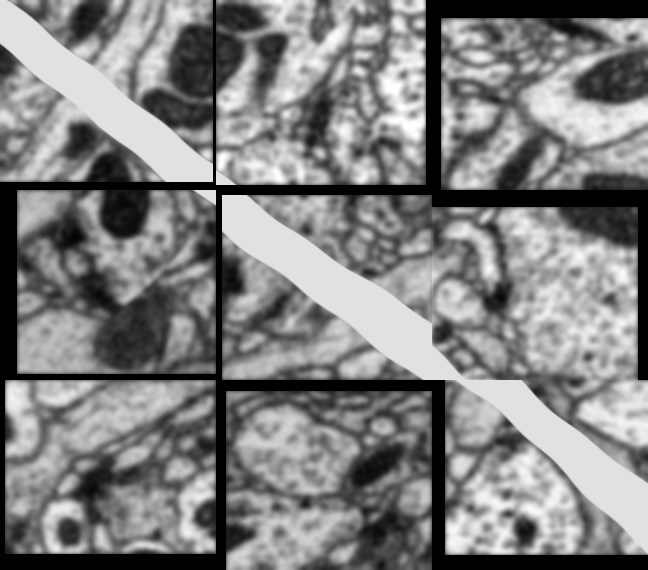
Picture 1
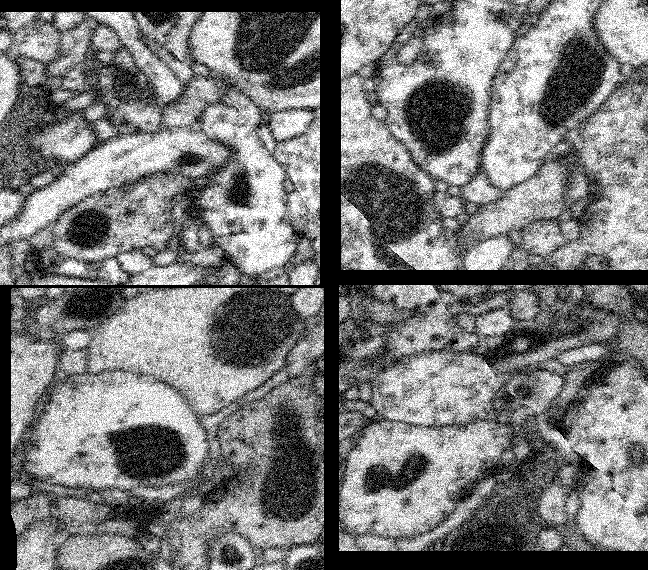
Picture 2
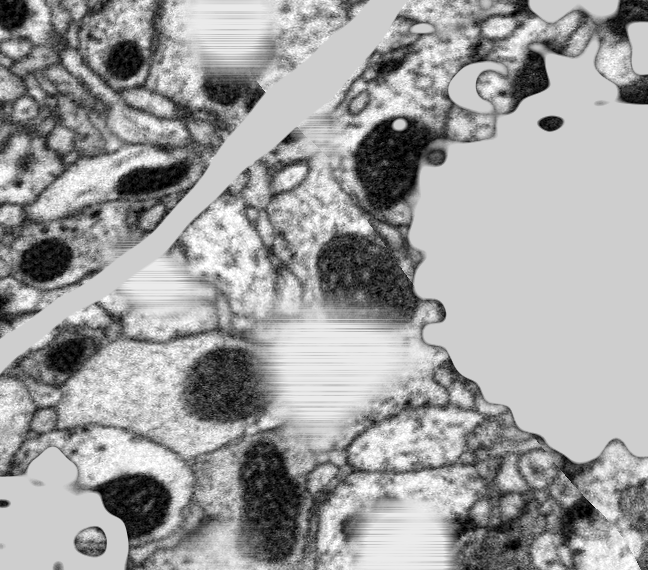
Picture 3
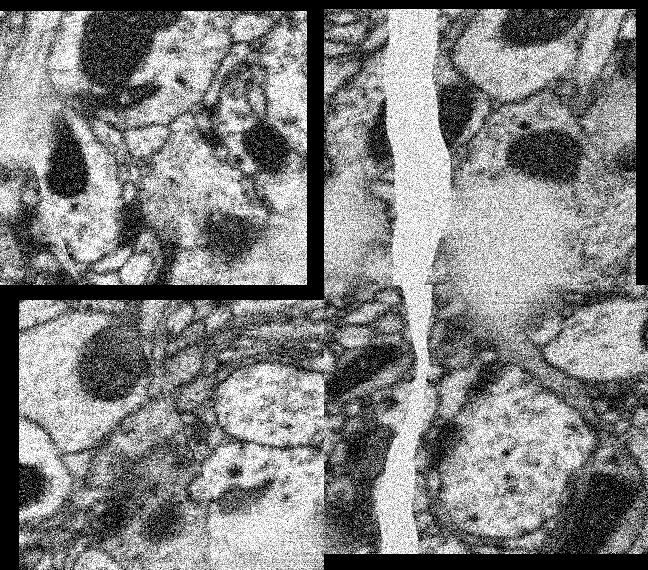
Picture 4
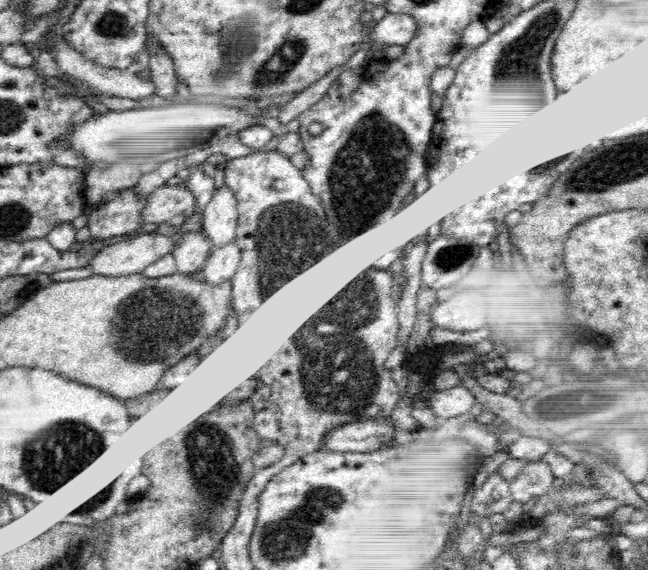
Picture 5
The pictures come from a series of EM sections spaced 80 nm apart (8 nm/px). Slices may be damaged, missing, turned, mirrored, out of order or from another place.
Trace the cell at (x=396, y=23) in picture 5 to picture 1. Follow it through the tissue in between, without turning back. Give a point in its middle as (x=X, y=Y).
(x=367, y=32)

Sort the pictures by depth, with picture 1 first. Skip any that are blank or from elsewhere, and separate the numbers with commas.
1, 4, 2, 3, 5

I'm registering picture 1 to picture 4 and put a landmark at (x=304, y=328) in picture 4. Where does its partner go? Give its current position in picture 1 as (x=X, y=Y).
(x=324, y=375)

